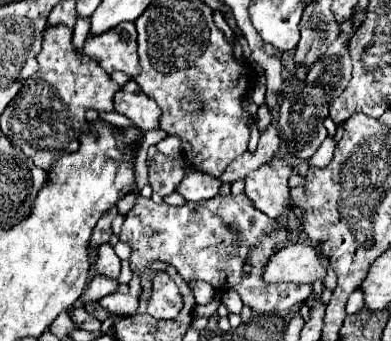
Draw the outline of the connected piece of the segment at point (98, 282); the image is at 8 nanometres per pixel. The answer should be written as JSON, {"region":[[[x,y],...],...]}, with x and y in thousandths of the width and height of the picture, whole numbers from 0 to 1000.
{"region":[[[248,806],[248,812],[238,812],[238,824],[228,830],[223,859],[207,871],[207,889],[217,889],[217,883],[253,883],[258,871],[284,865],[294,848],[299,848],[299,824],[274,818],[274,812],[263,812],[263,806]]]}

